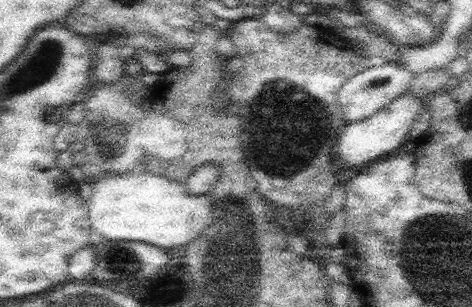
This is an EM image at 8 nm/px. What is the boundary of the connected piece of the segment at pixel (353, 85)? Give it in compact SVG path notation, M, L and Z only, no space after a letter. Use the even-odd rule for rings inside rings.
M383 62L383 64L373 64L371 68L355 74L349 82L345 82L341 88L339 88L339 94L337 94L337 100L339 100L339 106L343 110L343 116L345 120L351 124L351 122L357 122L357 120L363 120L363 118L369 118L371 114L375 114L379 108L387 106L389 102L393 102L395 98L399 98L401 94L409 92L409 86L413 82L415 74L405 68L405 66L399 66L397 62Z

